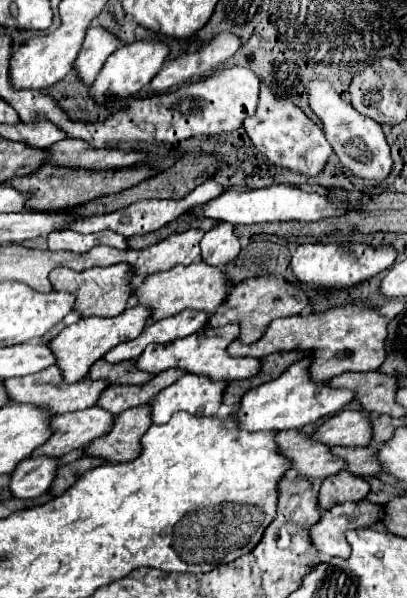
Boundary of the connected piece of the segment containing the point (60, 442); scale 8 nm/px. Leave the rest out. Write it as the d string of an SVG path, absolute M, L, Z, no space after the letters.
M100 406L58 414L52 418L52 438L44 446L34 450L32 456L38 456L40 452L48 452L48 456L64 456L76 448L84 448L96 438L108 434L114 422L116 416Z

